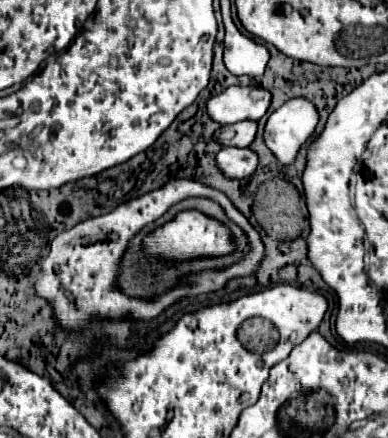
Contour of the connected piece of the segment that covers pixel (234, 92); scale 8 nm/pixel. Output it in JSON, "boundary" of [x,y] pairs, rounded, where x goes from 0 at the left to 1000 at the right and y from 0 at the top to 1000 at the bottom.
{"boundary":[[[590,196],[534,233],[539,265],[564,283],[606,283],[621,274],[668,274],[698,242],[698,215],[668,196]]]}

